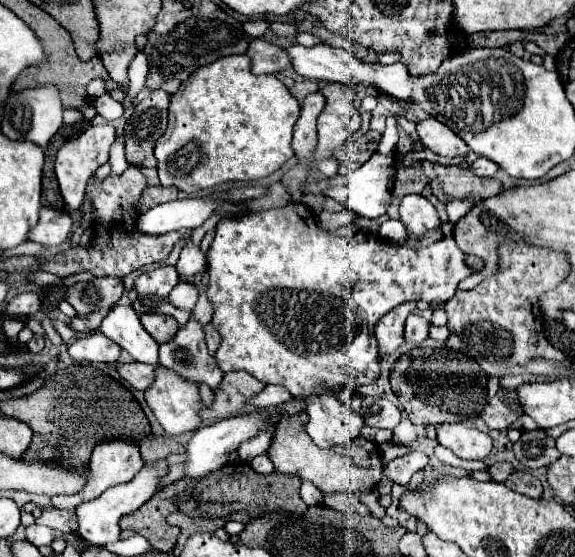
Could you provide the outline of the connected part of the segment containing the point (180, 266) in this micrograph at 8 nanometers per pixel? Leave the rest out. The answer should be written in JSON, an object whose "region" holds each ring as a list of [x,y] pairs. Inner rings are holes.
{"region":[[[186,241],[180,259],[176,263],[176,271],[182,279],[194,277],[200,271],[206,271],[206,255],[202,255],[202,251],[198,247],[194,247],[190,241]]]}

